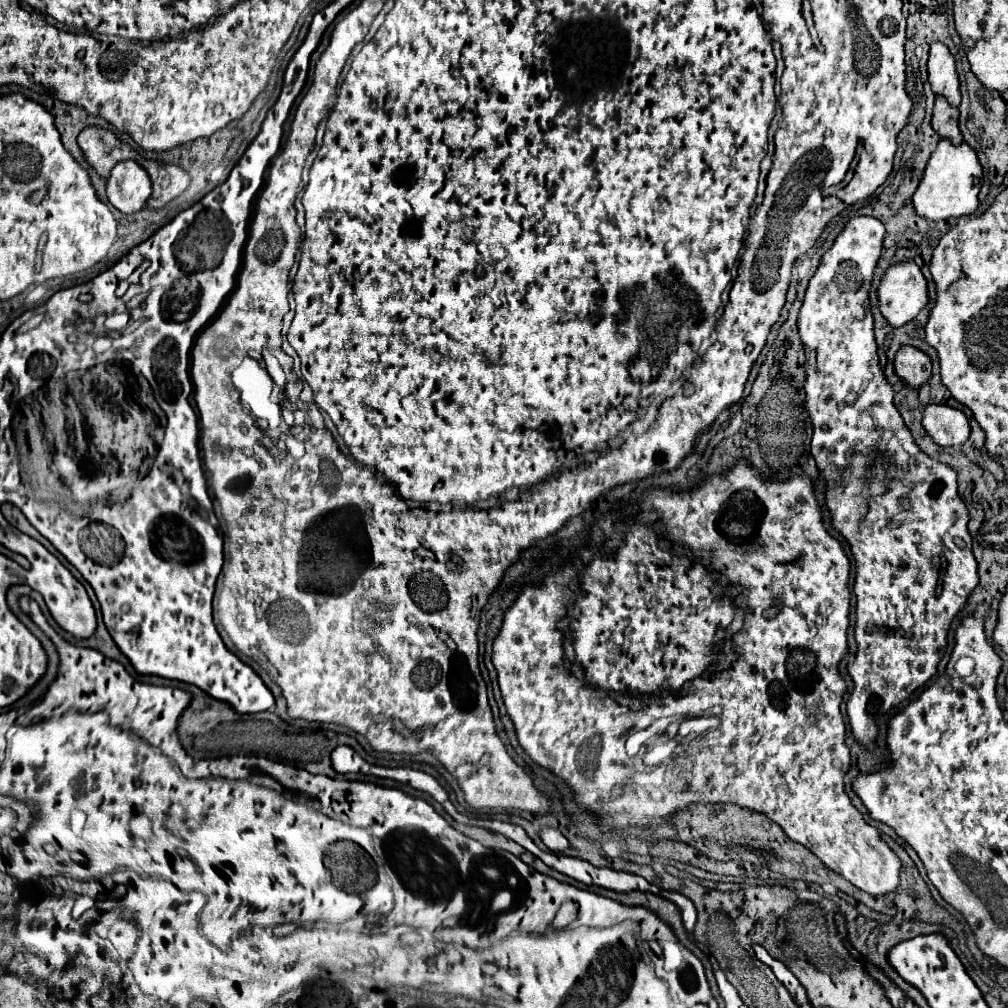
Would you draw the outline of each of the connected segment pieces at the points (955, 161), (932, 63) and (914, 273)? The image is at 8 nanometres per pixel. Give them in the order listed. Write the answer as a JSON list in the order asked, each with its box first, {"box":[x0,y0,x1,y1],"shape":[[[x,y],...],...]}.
[{"box":[913,138,983,222],"shape":[[[943,138],[925,166],[925,176],[917,192],[913,194],[913,206],[919,216],[935,222],[969,216],[979,206],[981,184],[983,184],[983,168],[979,164],[977,152],[967,142],[953,146],[947,138]]]},{"box":[927,42,961,106],"shape":[[[943,42],[931,44],[927,72],[929,72],[929,82],[933,92],[945,96],[951,106],[959,106],[961,90],[959,90],[959,76],[955,70],[955,58]]]},{"box":[879,260,927,326],"shape":[[[913,260],[895,264],[885,272],[879,286],[879,308],[891,326],[905,326],[927,304],[927,280]]]}]

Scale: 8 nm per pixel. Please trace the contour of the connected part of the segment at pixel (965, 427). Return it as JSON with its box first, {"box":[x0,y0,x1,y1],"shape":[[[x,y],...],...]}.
{"box":[923,404,969,446],"shape":[[[929,404],[923,414],[923,426],[927,434],[939,446],[961,446],[969,440],[969,420],[967,416],[951,406],[943,404]]]}

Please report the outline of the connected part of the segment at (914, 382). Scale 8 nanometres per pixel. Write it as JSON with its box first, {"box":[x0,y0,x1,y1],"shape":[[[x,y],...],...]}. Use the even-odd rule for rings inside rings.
{"box":[895,346,931,388],"shape":[[[901,346],[895,356],[897,376],[901,376],[913,388],[919,388],[929,380],[931,368],[931,358],[915,346]]]}

